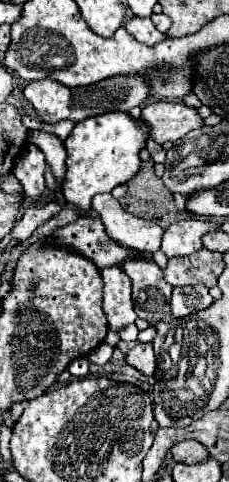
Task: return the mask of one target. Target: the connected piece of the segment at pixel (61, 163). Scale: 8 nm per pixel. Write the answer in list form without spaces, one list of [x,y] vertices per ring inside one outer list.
[[[41,130],[29,132],[27,140],[41,148],[47,164],[51,164],[51,168],[53,168],[55,180],[61,182],[61,178],[65,174],[65,146],[63,146],[63,142],[55,134],[47,134],[47,132],[41,132]]]

